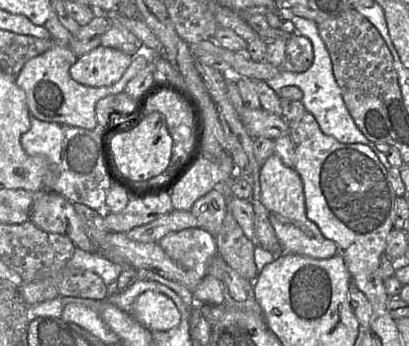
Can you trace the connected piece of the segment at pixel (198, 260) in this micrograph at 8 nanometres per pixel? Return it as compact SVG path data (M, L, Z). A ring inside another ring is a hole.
M200 227L182 229L171 232L158 241L165 253L188 272L195 273L199 282L206 275L207 262L217 253L215 235Z

